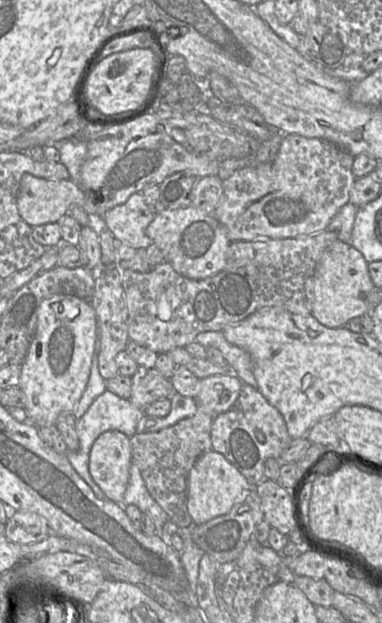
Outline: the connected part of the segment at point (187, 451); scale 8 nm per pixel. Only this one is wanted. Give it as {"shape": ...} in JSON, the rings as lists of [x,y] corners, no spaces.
{"shape":[[[198,409],[193,416],[172,426],[157,432],[136,433],[130,438],[132,464],[139,468],[149,494],[179,529],[193,526],[186,507],[187,478],[196,460],[212,449],[210,432],[213,418]]]}

